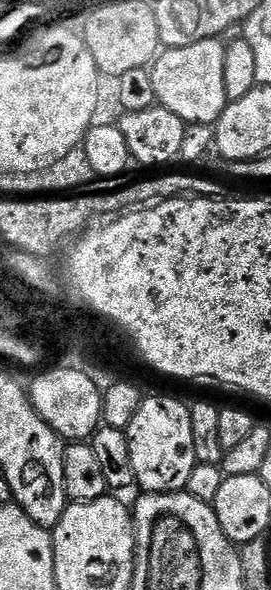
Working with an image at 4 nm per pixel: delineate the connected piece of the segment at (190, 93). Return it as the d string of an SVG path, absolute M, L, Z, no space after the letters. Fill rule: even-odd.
M221 37L200 40L187 47L163 49L149 67L152 88L156 88L157 105L176 112L191 127L213 127L227 106L224 92L224 56L226 46Z

